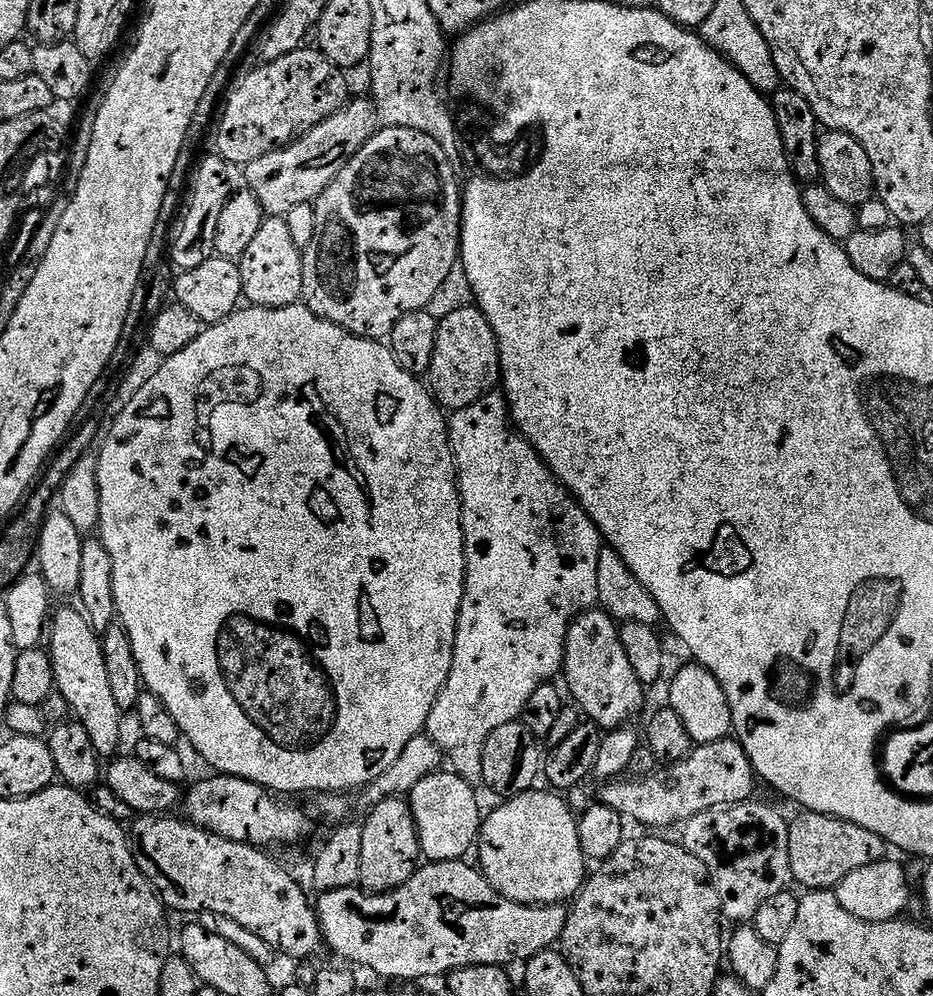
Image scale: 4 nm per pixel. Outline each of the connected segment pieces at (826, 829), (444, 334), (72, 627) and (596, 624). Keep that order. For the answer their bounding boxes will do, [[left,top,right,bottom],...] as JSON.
[[789,812,890,891],[430,306,501,410],[46,608,122,758],[563,610,646,730]]

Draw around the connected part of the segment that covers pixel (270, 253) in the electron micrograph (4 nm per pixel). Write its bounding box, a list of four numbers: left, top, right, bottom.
[238,218,304,308]

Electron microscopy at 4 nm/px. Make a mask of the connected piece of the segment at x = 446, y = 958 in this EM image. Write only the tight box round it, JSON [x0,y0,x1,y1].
[318,860,569,980]

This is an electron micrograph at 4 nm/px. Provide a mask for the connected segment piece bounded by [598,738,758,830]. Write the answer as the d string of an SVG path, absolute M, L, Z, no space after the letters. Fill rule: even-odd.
M735 738L693 747L687 759L665 768L665 772L648 776L645 780L625 779L623 782L605 783L601 787L604 789L600 792L599 803L616 811L625 821L645 824L648 830L660 830L656 828L683 825L690 818L709 812L711 808L747 804L753 799L752 791L758 785L750 758Z

